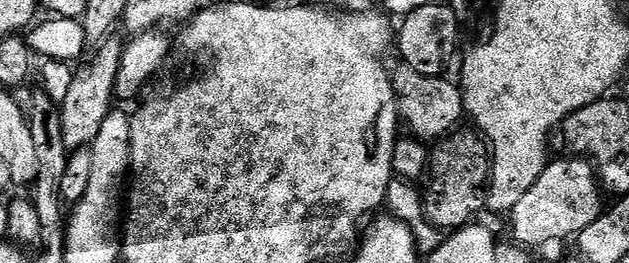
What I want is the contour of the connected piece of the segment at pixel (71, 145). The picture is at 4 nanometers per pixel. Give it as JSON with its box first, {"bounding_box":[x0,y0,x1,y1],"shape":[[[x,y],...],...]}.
{"bounding_box":[61,39,125,151],"shape":[[[108,39],[94,50],[95,58],[74,74],[69,93],[61,103],[61,125],[64,127],[65,147],[68,151],[90,146],[97,139],[97,131],[101,131],[101,123],[105,123],[107,116],[113,112],[111,101],[116,100],[117,71],[121,67],[125,48],[122,40],[115,40]]]}

